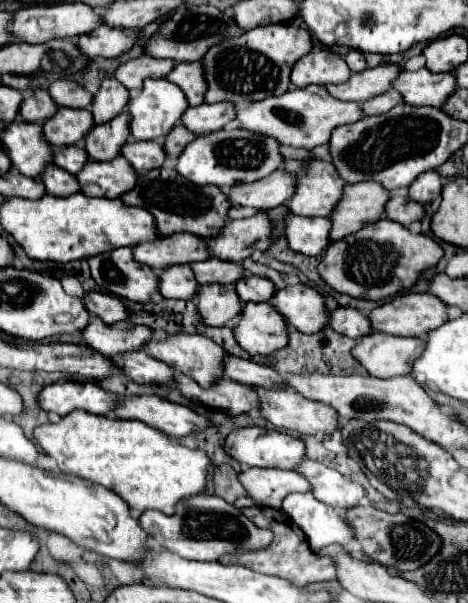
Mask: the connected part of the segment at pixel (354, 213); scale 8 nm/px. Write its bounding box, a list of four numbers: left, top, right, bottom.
[330,182,390,240]

